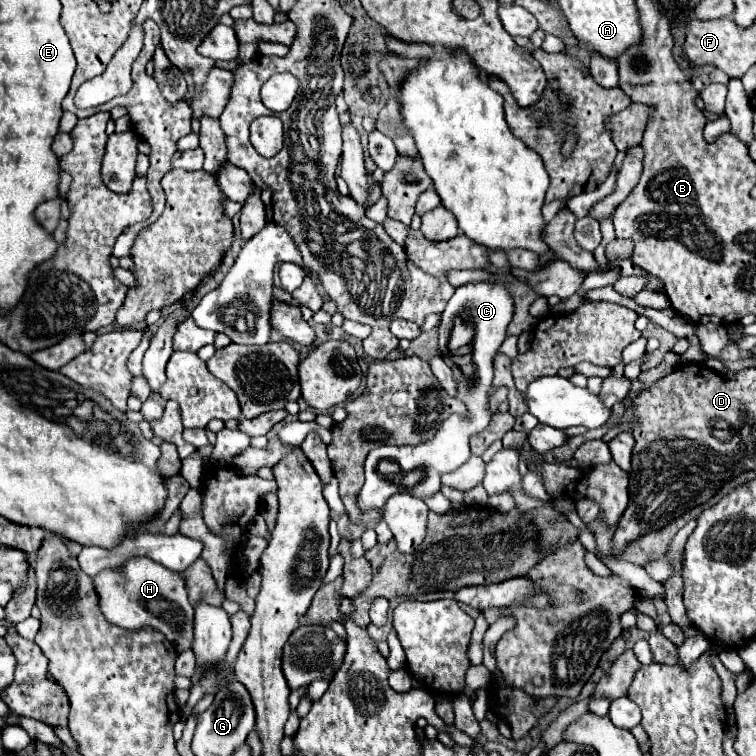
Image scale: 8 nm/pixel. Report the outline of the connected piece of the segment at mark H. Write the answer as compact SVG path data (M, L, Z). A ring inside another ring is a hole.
M132 556L132 560L120 564L118 568L98 572L94 576L94 590L98 594L100 610L108 622L126 630L152 626L174 642L178 650L190 648L194 608L188 602L186 584L180 574L156 564L154 560L148 560L148 556Z

